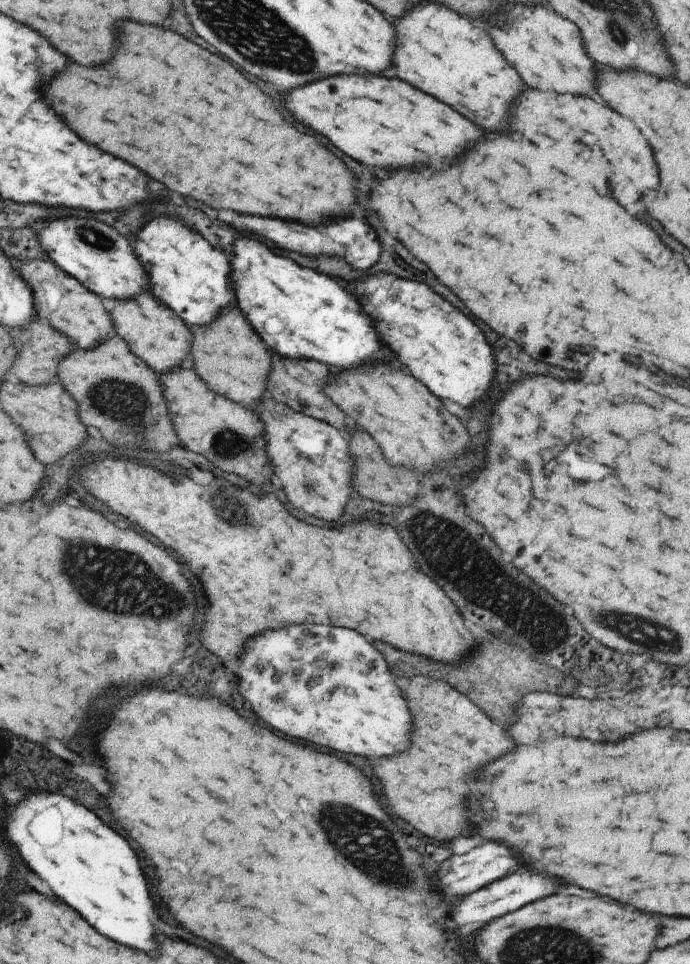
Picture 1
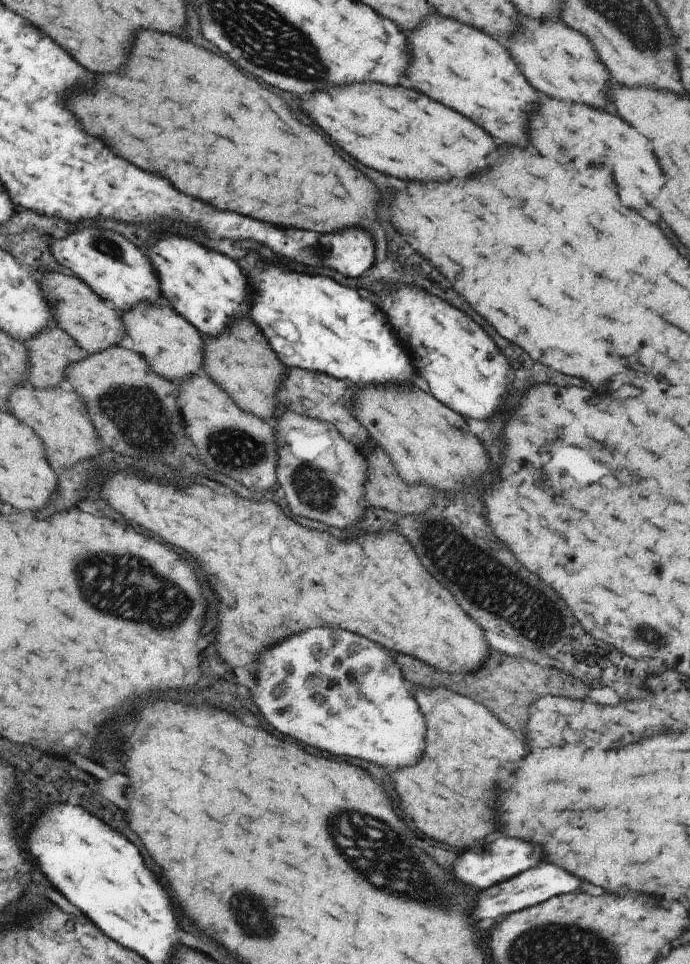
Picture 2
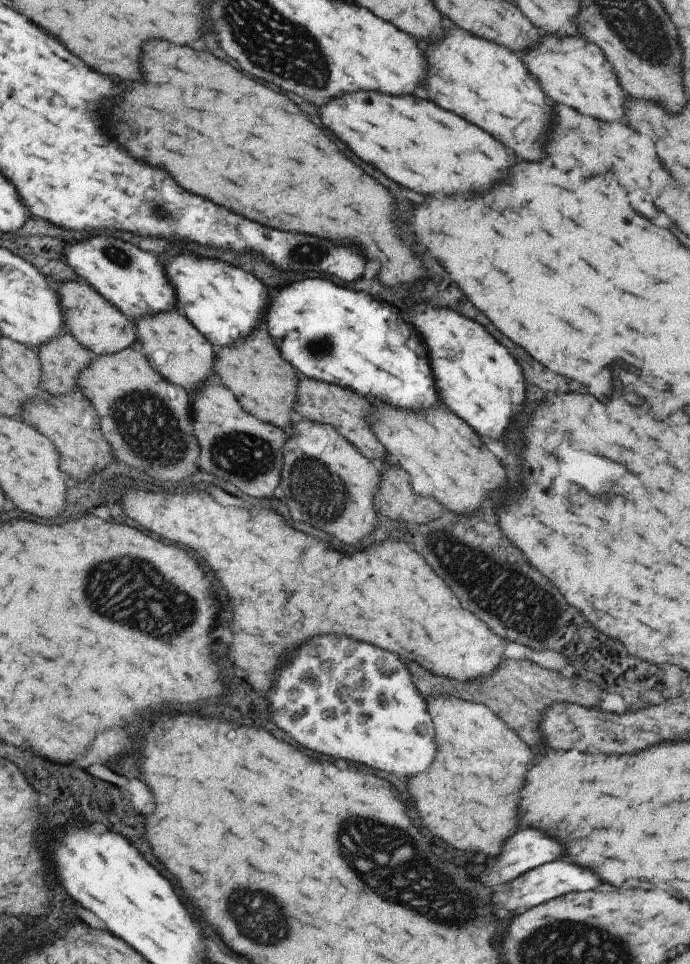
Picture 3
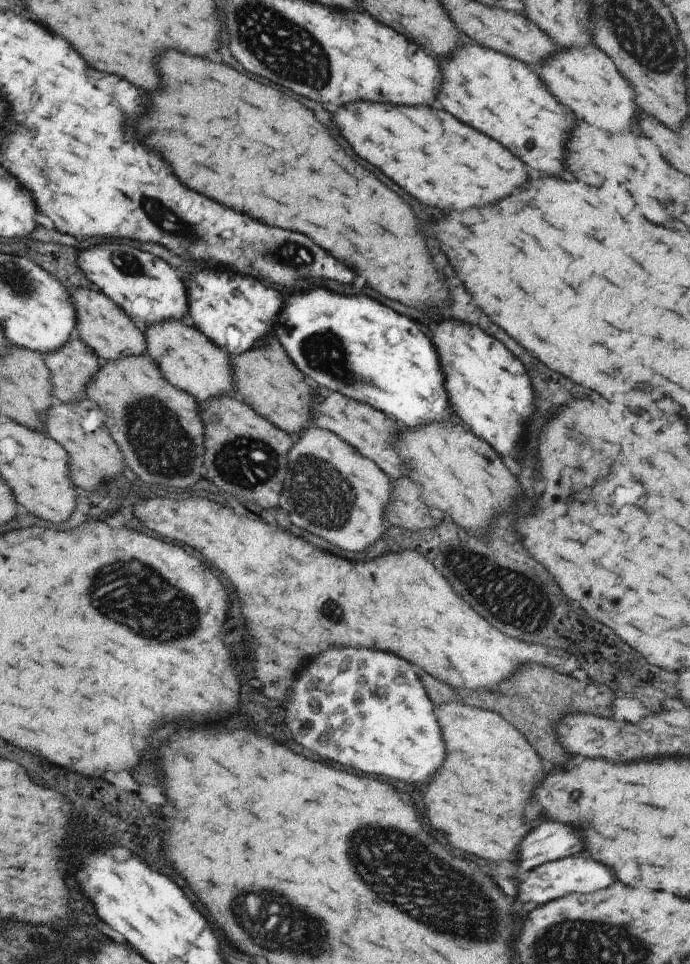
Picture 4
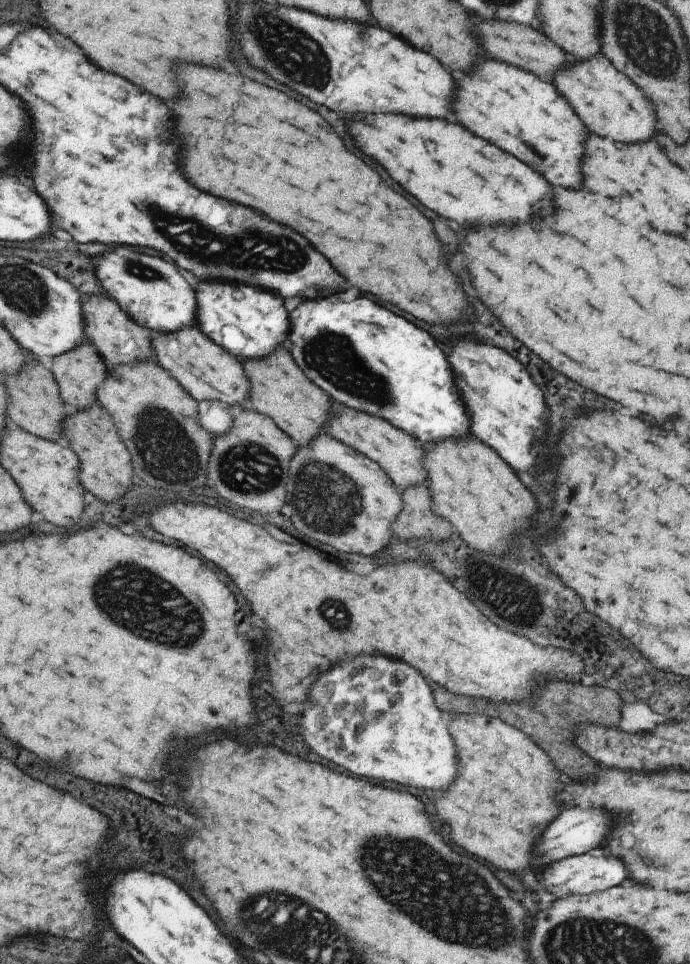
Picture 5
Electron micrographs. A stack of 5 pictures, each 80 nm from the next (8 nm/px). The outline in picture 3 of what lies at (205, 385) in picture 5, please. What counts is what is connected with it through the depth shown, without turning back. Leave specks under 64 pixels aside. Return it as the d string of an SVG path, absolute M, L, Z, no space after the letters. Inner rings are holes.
M175 308L136 318L133 326L134 346L147 359L151 368L154 368L155 372L158 372L165 380L189 392L195 392L207 379L216 378L212 369L214 354L211 343L201 336L201 333L197 332Z

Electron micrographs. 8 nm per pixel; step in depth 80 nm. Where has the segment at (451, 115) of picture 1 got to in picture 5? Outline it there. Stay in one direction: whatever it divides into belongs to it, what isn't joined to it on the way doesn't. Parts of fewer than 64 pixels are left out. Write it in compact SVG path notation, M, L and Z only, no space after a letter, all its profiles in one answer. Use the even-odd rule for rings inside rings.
M353 114L353 116L351 116L351 120L345 124L345 128L347 128L347 132L351 134L351 138L353 138L353 134L355 134L355 146L357 146L357 148L359 148L365 156L371 156L371 158L373 158L373 160L375 160L375 162L377 162L383 170L387 168L387 174L389 174L389 176L391 176L391 178L393 178L393 180L395 180L395 182L397 182L397 184L399 184L399 186L401 186L407 194L411 194L413 198L417 198L417 200L419 200L425 208L435 210L435 214L439 214L439 216L443 216L443 218L451 218L451 220L455 220L455 222L457 222L457 224L461 224L461 226L463 226L463 224L487 224L487 226L493 226L493 224L505 224L505 222L509 222L509 220L517 220L517 222L527 220L533 212L539 212L539 206L541 206L541 202L547 198L547 192L549 192L547 182L545 182L545 180L543 180L537 172L533 172L529 166L525 166L523 162L517 162L511 154L505 154L505 152L503 152L503 150L499 150L497 146L491 146L491 142L485 142L483 138L475 138L475 134L469 134L469 132L467 132L465 128L461 128L459 124L451 124L451 122L447 122L447 120L435 120L435 118L411 118L411 116L403 116L403 114Z

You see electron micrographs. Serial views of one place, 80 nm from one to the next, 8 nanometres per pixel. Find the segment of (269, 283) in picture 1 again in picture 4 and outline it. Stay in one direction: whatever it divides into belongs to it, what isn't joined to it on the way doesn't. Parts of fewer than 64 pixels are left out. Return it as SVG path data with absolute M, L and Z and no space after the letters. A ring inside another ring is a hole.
M321 286L309 292L291 294L281 306L272 332L290 361L313 385L367 402L405 427L413 428L431 420L441 422L451 416L437 354L429 338L409 318L399 316L363 294L343 296Z

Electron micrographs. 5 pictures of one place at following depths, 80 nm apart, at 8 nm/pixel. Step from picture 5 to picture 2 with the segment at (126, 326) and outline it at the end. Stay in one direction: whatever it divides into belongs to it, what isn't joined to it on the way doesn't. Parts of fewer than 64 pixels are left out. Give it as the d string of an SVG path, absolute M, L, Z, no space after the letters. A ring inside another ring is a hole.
M46 270L34 272L42 294L50 310L53 324L67 333L75 344L87 354L105 350L108 346L126 344L126 334L117 309L107 308L83 281L73 274Z

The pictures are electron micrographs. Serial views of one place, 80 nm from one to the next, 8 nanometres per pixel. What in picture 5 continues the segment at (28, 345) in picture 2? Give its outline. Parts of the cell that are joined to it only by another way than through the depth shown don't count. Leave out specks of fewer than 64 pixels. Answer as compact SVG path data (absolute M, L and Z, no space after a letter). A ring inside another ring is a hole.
M89 342L78 344L66 353L52 358L50 373L58 386L59 398L69 410L83 410L91 403L96 402L95 389L101 381L107 378L107 365L99 356L96 348Z

